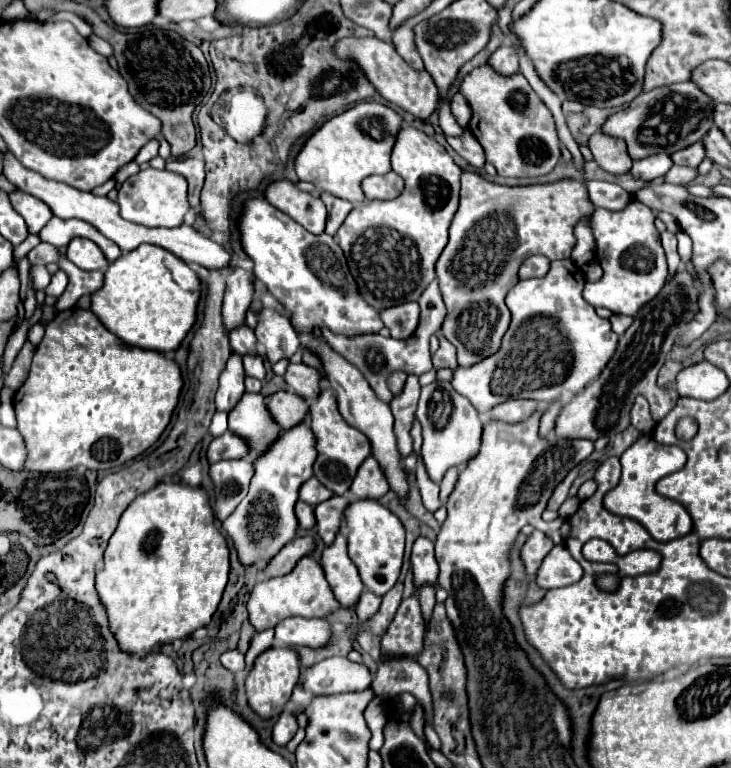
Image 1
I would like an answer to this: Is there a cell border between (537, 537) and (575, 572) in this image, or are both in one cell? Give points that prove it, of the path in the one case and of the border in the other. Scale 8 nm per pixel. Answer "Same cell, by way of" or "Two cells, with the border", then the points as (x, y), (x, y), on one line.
Two cells, with the border (534, 579), (537, 576), (538, 570), (540, 569), (540, 566), (542, 565), (544, 558), (546, 558), (546, 556), (552, 551), (552, 548), (555, 545)

